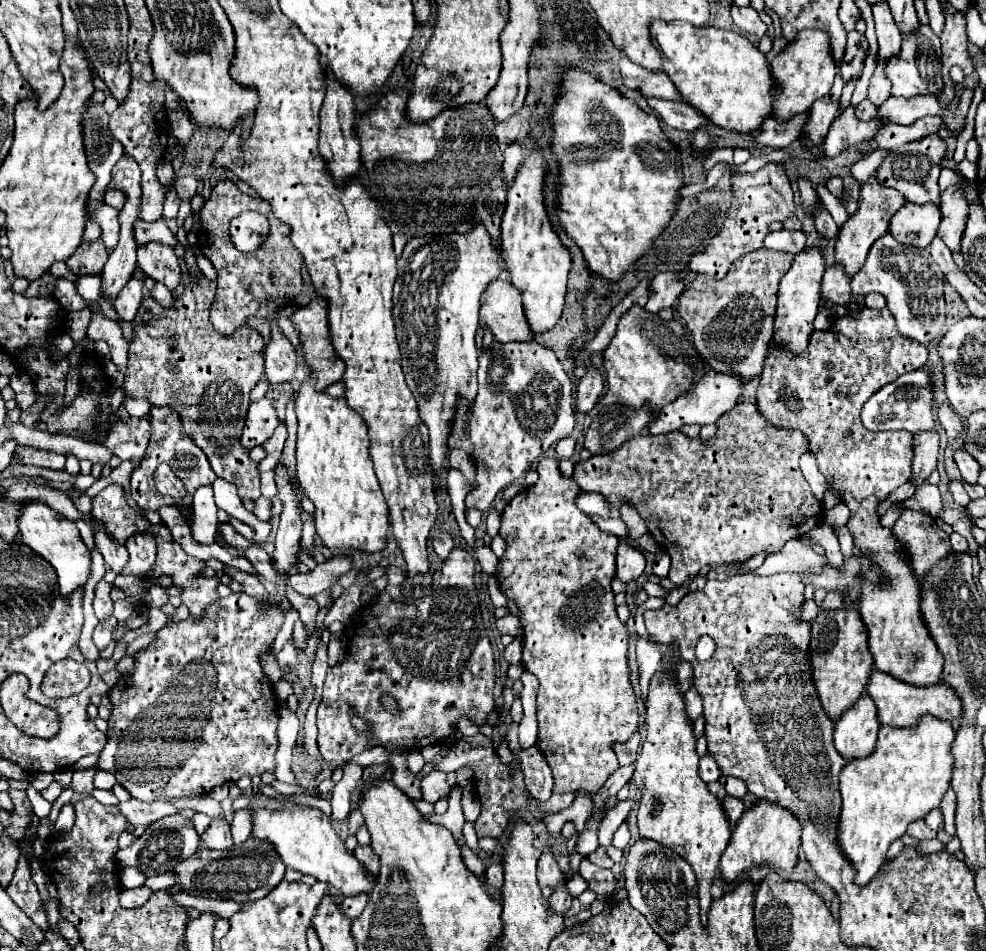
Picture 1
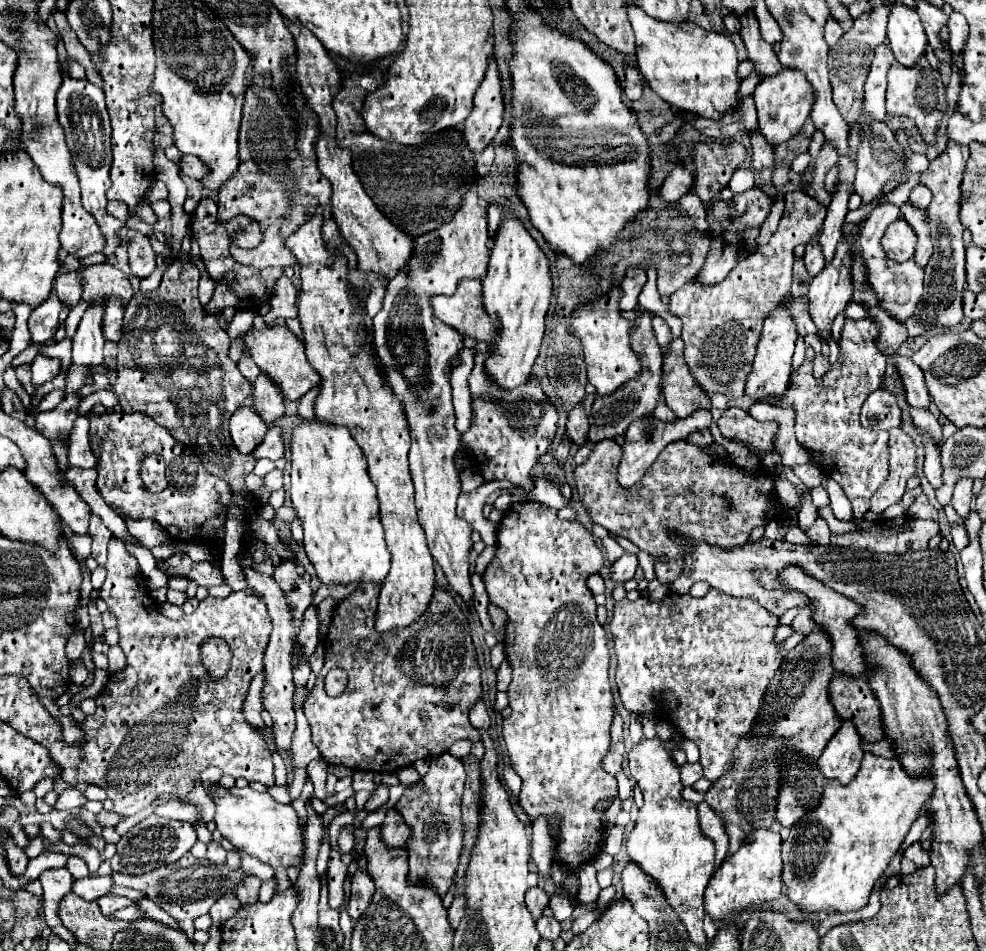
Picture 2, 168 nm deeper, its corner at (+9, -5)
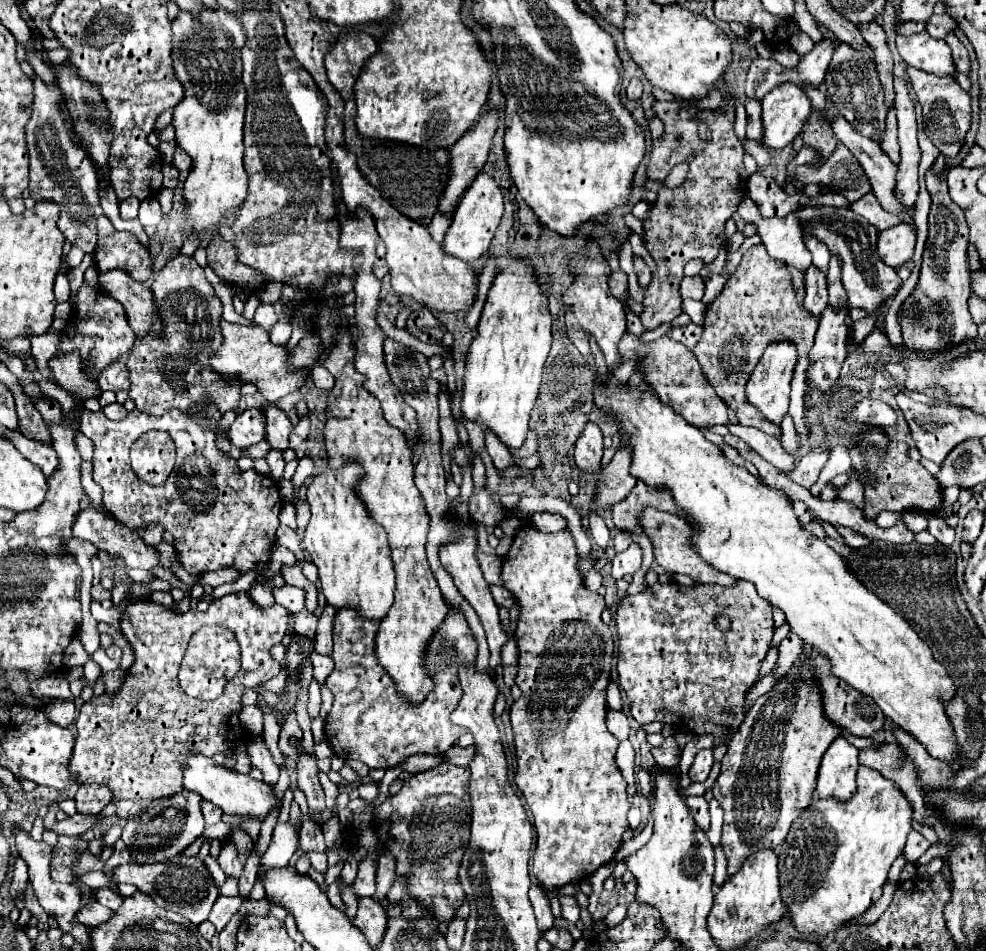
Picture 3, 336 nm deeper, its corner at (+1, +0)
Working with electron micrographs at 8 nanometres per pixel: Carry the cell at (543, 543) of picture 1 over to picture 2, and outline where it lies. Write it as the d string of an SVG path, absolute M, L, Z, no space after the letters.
M518 502L512 504L506 512L502 522L498 524L498 552L494 556L494 560L488 564L486 572L484 572L484 584L490 596L490 602L498 604L500 608L506 610L508 614L508 624L506 624L506 640L504 640L504 652L506 652L506 660L512 666L512 682L508 688L508 700L510 700L510 708L512 714L508 718L504 718L504 740L508 746L508 754L510 754L510 764L514 768L514 772L522 778L522 788L520 788L520 796L518 802L522 806L522 810L530 816L530 820L538 820L540 816L544 816L548 822L556 816L560 816L560 828L556 834L556 844L554 844L554 862L558 866L568 868L570 872L580 868L584 862L594 860L600 852L602 852L602 844L604 844L604 828L606 828L606 820L604 820L604 810L596 810L596 804L606 800L608 804L612 804L618 798L618 786L616 786L616 778L608 772L604 772L602 768L602 758L608 752L610 746L610 724L612 724L612 716L614 716L614 698L612 698L612 690L610 690L610 682L608 682L608 646L606 646L606 632L604 628L598 624L596 620L596 602L592 598L592 592L586 586L586 576L592 572L598 572L604 564L604 556L600 552L600 548L596 546L596 540L592 538L592 534L582 528L582 524L578 522L562 522L556 516L556 510L548 508L548 506L540 506L538 502Z

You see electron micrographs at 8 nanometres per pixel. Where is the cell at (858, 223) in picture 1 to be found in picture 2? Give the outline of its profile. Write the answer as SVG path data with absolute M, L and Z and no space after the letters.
M842 238L840 246L836 248L836 258L810 284L810 316L816 322L822 342L828 342L834 318L846 308L852 298L850 266L852 254L848 256L848 244Z

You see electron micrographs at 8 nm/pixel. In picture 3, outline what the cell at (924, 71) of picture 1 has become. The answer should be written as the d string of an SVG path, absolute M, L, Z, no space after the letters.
M906 67L906 77L916 95L916 101L922 105L926 135L946 157L956 157L970 127L970 95L956 83L954 77L928 75L912 67Z

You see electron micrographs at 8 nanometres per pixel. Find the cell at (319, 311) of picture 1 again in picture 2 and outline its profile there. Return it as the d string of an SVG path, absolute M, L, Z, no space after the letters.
M272 326L272 328L264 328L264 330L248 330L244 340L232 340L230 346L230 360L232 362L240 362L240 358L248 354L256 366L260 368L260 372L264 372L266 376L270 376L274 380L274 384L280 388L284 400L300 400L310 388L316 388L320 384L320 376L316 374L316 370L308 364L306 354L304 354L304 344L286 328L286 326Z

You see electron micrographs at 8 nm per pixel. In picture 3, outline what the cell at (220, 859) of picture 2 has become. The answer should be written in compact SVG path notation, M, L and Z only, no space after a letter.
M222 845L222 851L218 855L218 863L220 863L220 867L222 867L222 871L226 875L240 877L242 863L238 861L238 853L236 853L236 847L234 845Z

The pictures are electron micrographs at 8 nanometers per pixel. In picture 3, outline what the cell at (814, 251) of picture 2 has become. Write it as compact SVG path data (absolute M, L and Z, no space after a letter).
M810 265L806 269L806 299L804 299L804 307L812 315L820 317L820 313L824 311L826 305L828 305L826 275L816 265Z

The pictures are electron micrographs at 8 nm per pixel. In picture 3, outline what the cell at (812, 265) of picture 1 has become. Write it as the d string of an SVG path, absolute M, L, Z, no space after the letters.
M780 339L780 341L772 341L762 359L758 361L756 369L752 371L748 383L746 383L746 397L748 401L760 409L766 419L770 419L772 423L780 423L782 417L786 415L788 411L788 401L790 401L790 381L792 381L792 375L794 375L794 369L796 369L796 363L798 363L798 353L796 353L796 343L794 341L788 341L788 339Z

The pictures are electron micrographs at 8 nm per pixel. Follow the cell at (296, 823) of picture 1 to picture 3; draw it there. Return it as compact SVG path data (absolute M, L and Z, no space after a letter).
M190 755L184 761L184 789L192 793L200 793L200 797L204 797L206 801L212 801L228 815L256 819L260 823L266 821L266 817L270 815L270 809L282 805L282 801L278 801L278 797L274 795L274 789L264 781L256 781L250 775L240 775L232 769L216 765L210 757L204 757L204 755Z

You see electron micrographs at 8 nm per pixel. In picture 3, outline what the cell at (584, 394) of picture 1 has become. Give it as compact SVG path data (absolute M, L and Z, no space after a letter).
M586 423L574 445L574 461L584 471L598 471L602 459L602 431L596 423Z

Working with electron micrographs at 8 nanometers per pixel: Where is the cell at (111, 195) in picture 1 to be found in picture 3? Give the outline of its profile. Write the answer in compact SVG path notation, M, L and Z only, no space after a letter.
M128 197L128 199L120 201L122 219L134 219L138 215L138 207L140 207L140 201L136 197Z

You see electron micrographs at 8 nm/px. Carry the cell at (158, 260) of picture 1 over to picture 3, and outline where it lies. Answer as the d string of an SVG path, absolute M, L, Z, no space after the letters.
M100 215L96 221L98 227L98 247L94 259L98 269L124 269L136 281L146 281L152 275L152 255L150 249L144 249L136 237L128 231L116 231L106 215Z

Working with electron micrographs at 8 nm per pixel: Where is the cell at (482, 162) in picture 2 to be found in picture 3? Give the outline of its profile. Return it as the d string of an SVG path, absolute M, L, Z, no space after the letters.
M436 213L432 217L432 221L428 225L428 231L430 231L430 235L432 235L434 241L442 241L442 235L446 233L450 221L452 221L452 215L450 213Z

